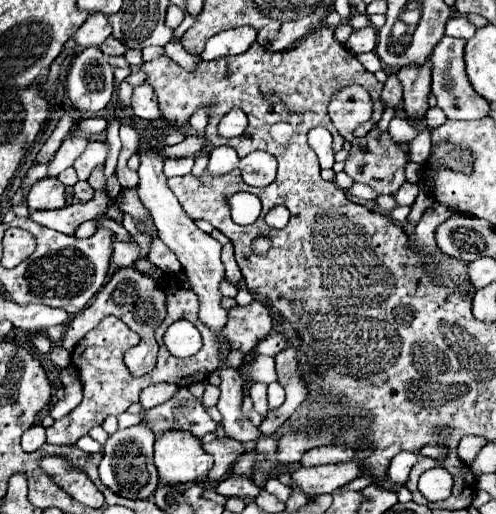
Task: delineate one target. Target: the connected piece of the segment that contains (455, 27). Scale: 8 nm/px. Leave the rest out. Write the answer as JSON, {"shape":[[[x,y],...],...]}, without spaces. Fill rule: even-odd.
{"shape":[[[454,16],[446,22],[446,36],[452,36],[452,38],[462,38],[462,40],[468,40],[470,38],[470,22],[464,18],[464,16]]]}

